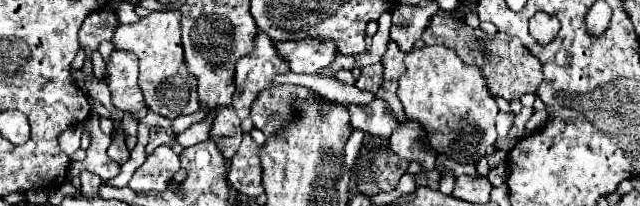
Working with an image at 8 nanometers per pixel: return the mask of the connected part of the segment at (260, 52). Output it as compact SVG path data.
M257 31L253 49L243 55L235 63L235 93L233 93L233 109L235 113L245 119L251 113L251 103L265 87L271 87L271 79L279 73L287 73L289 65L285 57L277 51L273 39L263 31Z

